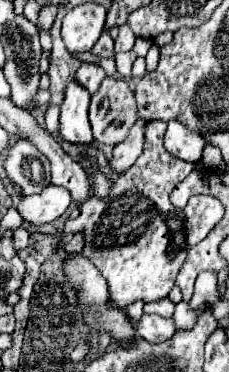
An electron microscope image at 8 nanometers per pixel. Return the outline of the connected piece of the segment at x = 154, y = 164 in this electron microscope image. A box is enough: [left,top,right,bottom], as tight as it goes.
[64,120,210,308]

